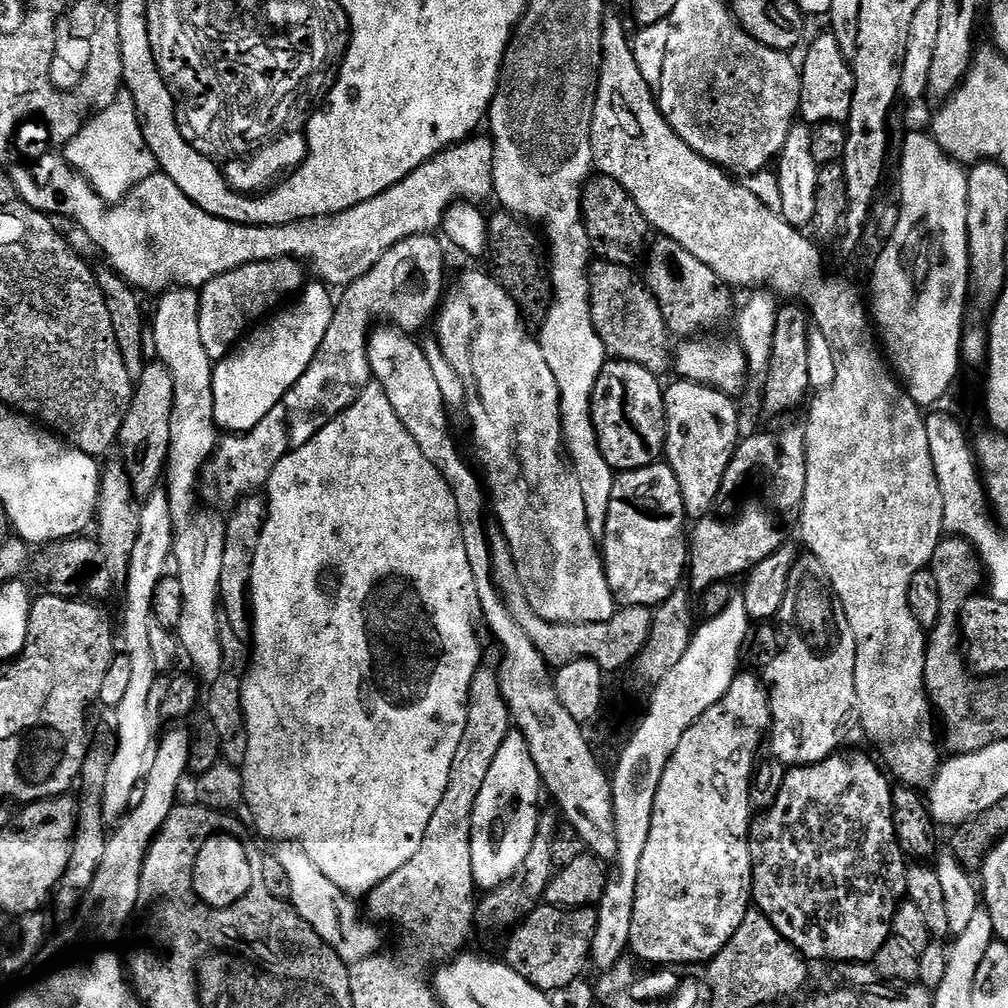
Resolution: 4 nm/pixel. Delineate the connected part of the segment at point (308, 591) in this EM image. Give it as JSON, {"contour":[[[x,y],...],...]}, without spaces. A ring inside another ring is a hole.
{"contour":[[[283,457],[283,458],[281,458],[281,460],[280,460],[280,461],[279,461],[279,462],[278,462],[278,466],[274,466],[274,470],[273,470],[273,471],[272,471],[272,477],[270,477],[270,479],[268,479],[268,483],[267,483],[267,485],[266,485],[266,499],[267,499],[267,503],[268,503],[268,517],[267,517],[267,518],[266,518],[266,520],[265,520],[265,528],[264,528],[264,529],[263,529],[263,530],[262,530],[262,536],[261,536],[261,541],[260,541],[260,543],[258,543],[258,552],[257,552],[257,554],[256,554],[256,555],[255,555],[255,557],[254,557],[254,564],[253,564],[253,570],[252,570],[252,581],[251,581],[251,589],[250,589],[250,599],[251,599],[251,619],[252,619],[252,633],[251,633],[251,635],[252,635],[252,636],[253,636],[253,637],[254,637],[254,639],[255,639],[255,638],[256,638],[256,649],[254,649],[254,650],[253,650],[253,652],[252,652],[252,649],[251,649],[251,652],[250,652],[250,663],[249,663],[249,665],[248,665],[248,670],[247,670],[247,673],[246,673],[246,675],[245,675],[245,677],[244,677],[244,685],[243,685],[243,686],[242,686],[242,690],[241,690],[241,691],[240,691],[240,693],[241,693],[241,694],[242,694],[242,706],[243,706],[243,707],[244,707],[244,721],[245,721],[245,722],[246,722],[246,730],[247,730],[247,731],[248,731],[248,745],[247,745],[247,746],[246,746],[246,758],[245,758],[245,759],[244,759],[244,762],[243,762],[243,765],[242,765],[242,771],[243,771],[243,773],[244,773],[244,798],[245,798],[245,801],[246,801],[246,808],[249,808],[249,810],[250,810],[250,811],[252,811],[252,816],[253,816],[253,818],[254,818],[254,819],[256,819],[256,828],[257,828],[257,829],[256,829],[256,828],[255,828],[255,831],[256,831],[256,832],[257,832],[257,833],[259,833],[259,832],[258,832],[258,831],[260,831],[260,832],[261,832],[261,834],[262,834],[262,835],[264,835],[264,836],[265,836],[265,838],[266,838],[266,839],[268,839],[268,840],[272,840],[272,841],[271,841],[271,842],[295,842],[295,843],[297,843],[297,844],[299,844],[299,845],[300,845],[300,847],[301,847],[301,848],[304,848],[304,849],[305,849],[305,850],[306,850],[306,854],[310,854],[310,858],[311,858],[311,859],[312,859],[312,861],[313,861],[313,862],[314,862],[314,866],[318,866],[318,870],[322,870],[322,874],[326,874],[326,878],[330,878],[330,880],[331,880],[331,881],[332,881],[332,882],[334,882],[334,883],[335,883],[335,884],[336,884],[336,885],[338,885],[338,887],[340,887],[340,888],[341,888],[341,889],[342,889],[342,890],[343,890],[343,891],[344,891],[344,893],[345,893],[345,894],[353,894],[353,893],[352,893],[352,892],[361,892],[361,894],[367,894],[367,893],[370,893],[370,892],[372,892],[372,891],[374,891],[374,890],[375,890],[375,888],[377,888],[377,887],[378,887],[378,885],[379,885],[379,884],[380,884],[380,883],[381,883],[381,882],[383,882],[383,880],[385,880],[385,879],[386,879],[386,878],[390,878],[390,874],[394,874],[394,873],[395,873],[395,872],[397,872],[397,871],[398,871],[398,870],[402,870],[402,866],[406,866],[406,862],[410,862],[410,858],[414,858],[414,854],[418,854],[418,850],[419,850],[419,849],[420,849],[420,847],[421,847],[421,846],[422,846],[422,842],[423,842],[423,841],[424,841],[424,839],[425,839],[425,838],[426,838],[426,830],[427,830],[427,829],[428,829],[428,827],[429,827],[429,826],[430,826],[430,818],[434,818],[434,810],[438,810],[438,802],[442,802],[442,798],[443,798],[443,797],[444,797],[444,795],[445,795],[445,794],[446,794],[446,790],[447,790],[447,789],[448,789],[448,787],[449,787],[449,786],[450,786],[450,770],[451,770],[451,769],[452,769],[452,767],[453,767],[453,766],[454,766],[454,754],[458,754],[458,746],[459,746],[459,745],[460,745],[460,743],[461,743],[461,742],[462,742],[462,734],[463,734],[463,733],[464,733],[464,731],[465,731],[465,730],[466,730],[466,722],[467,722],[467,721],[468,721],[468,698],[469,698],[469,696],[471,696],[471,695],[472,695],[472,680],[473,680],[473,678],[474,678],[474,677],[476,677],[476,670],[477,670],[477,668],[479,668],[479,667],[481,667],[481,664],[482,664],[482,660],[480,660],[480,642],[479,642],[479,640],[478,640],[478,639],[477,639],[477,638],[476,638],[476,620],[477,620],[477,621],[478,621],[478,613],[479,613],[479,612],[480,612],[480,611],[481,611],[481,609],[480,609],[480,602],[479,602],[479,598],[478,598],[478,594],[477,594],[477,593],[476,593],[476,586],[475,586],[475,580],[474,580],[474,572],[473,572],[473,570],[471,570],[471,568],[470,568],[470,562],[468,562],[468,561],[467,561],[467,556],[466,556],[466,546],[465,546],[465,545],[464,545],[464,544],[463,544],[463,530],[462,530],[462,528],[461,528],[461,524],[460,524],[460,522],[459,522],[459,510],[458,510],[458,506],[457,506],[457,505],[456,505],[456,504],[455,504],[455,496],[454,496],[454,494],[453,494],[453,493],[452,493],[452,490],[451,490],[451,488],[450,488],[450,486],[449,486],[449,485],[448,485],[448,484],[447,484],[447,480],[446,480],[446,478],[445,478],[445,477],[444,477],[444,476],[443,476],[443,475],[442,475],[442,473],[440,473],[440,472],[439,472],[439,471],[438,471],[438,469],[436,469],[436,468],[435,468],[435,466],[434,466],[434,463],[432,463],[432,462],[430,462],[430,458],[425,458],[425,460],[287,460],[287,459],[286,459],[286,457]],[[463,656],[464,656],[464,660],[465,660],[465,662],[466,662],[466,663],[468,663],[468,664],[460,664],[460,659],[462,659],[462,658],[463,658]]]}

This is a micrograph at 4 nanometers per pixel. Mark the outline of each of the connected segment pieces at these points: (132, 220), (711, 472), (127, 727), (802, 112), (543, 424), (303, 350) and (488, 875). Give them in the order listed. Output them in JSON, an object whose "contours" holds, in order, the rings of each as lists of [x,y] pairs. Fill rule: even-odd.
{"contours":[[[[473,135],[461,144],[439,152],[433,160],[428,160],[418,170],[414,170],[402,182],[395,184],[390,190],[378,194],[372,200],[362,202],[350,210],[342,210],[333,216],[319,216],[309,220],[299,220],[293,224],[278,226],[254,226],[253,224],[235,224],[222,218],[214,218],[199,208],[172,179],[163,174],[146,178],[138,187],[119,204],[109,205],[94,191],[88,179],[81,176],[68,161],[60,158],[57,164],[48,168],[45,176],[35,176],[26,169],[15,169],[12,180],[16,183],[19,199],[34,210],[45,214],[57,212],[60,216],[69,216],[75,227],[88,237],[93,245],[97,244],[108,255],[107,263],[127,280],[133,288],[141,293],[156,292],[163,294],[173,286],[185,286],[199,290],[214,278],[226,274],[230,270],[238,270],[247,264],[257,264],[263,260],[282,260],[291,258],[307,262],[317,272],[325,285],[353,284],[358,278],[365,276],[373,266],[398,242],[411,236],[426,236],[435,233],[443,225],[448,207],[457,202],[481,202],[493,195],[494,184],[494,152],[495,146],[487,135]]],[[[683,378],[675,382],[664,388],[664,420],[668,423],[664,456],[678,478],[687,519],[695,522],[716,505],[722,478],[742,439],[740,416],[736,413],[737,401],[725,392]]],[[[158,486],[139,505],[140,529],[134,542],[132,561],[129,563],[128,580],[124,587],[124,644],[130,658],[130,683],[122,702],[114,710],[117,724],[116,749],[110,762],[110,774],[106,774],[104,787],[105,817],[120,818],[133,807],[134,797],[146,776],[146,757],[153,751],[152,718],[154,711],[150,708],[150,696],[156,687],[156,656],[152,653],[152,628],[154,613],[152,599],[158,590],[158,582],[166,574],[164,563],[169,563],[174,552],[176,532],[172,529],[172,515],[168,493]],[[144,755],[145,760],[144,760]],[[133,795],[133,796],[132,796]]],[[[826,30],[824,34],[815,38],[806,52],[804,64],[802,60],[800,69],[799,117],[810,126],[847,123],[850,107],[853,105],[855,69],[848,57],[842,54],[842,48],[831,31]]],[[[468,272],[461,278],[460,289],[452,297],[449,295],[439,309],[440,321],[434,334],[450,366],[467,381],[471,391],[472,388],[476,391],[467,397],[466,409],[472,423],[472,440],[488,475],[490,504],[493,509],[496,507],[500,519],[499,531],[508,539],[518,576],[522,578],[522,586],[526,586],[526,596],[536,614],[555,624],[606,622],[618,611],[618,601],[604,573],[597,537],[588,525],[582,486],[575,468],[566,459],[556,375],[546,362],[546,354],[542,354],[539,339],[524,332],[525,317],[510,293],[496,281],[495,275],[485,272]]],[[[309,283],[299,293],[298,298],[293,299],[287,306],[281,307],[275,315],[265,319],[259,326],[253,327],[247,333],[242,347],[215,365],[214,416],[217,429],[228,434],[254,430],[258,422],[262,422],[262,418],[266,417],[266,414],[269,414],[270,410],[278,405],[279,400],[299,382],[307,367],[310,366],[310,362],[314,361],[314,356],[318,353],[319,346],[322,345],[326,330],[330,330],[330,318],[334,318],[336,313],[334,296],[328,293],[331,291],[323,283],[315,283]]],[[[519,730],[508,733],[498,750],[498,758],[494,758],[494,766],[490,766],[490,774],[486,774],[486,782],[478,794],[478,802],[472,815],[472,861],[474,862],[474,878],[481,889],[491,890],[506,882],[526,862],[530,848],[534,846],[536,831],[540,825],[540,792],[542,783],[539,770],[534,764],[526,738]]]]}

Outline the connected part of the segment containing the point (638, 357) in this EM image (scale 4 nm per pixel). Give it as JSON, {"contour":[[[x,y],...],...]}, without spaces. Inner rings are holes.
{"contour":[[[597,259],[588,269],[588,293],[592,321],[611,359],[646,366],[657,378],[673,367],[674,340],[668,331],[662,310],[643,279],[636,277],[637,269],[627,264],[615,264]]]}

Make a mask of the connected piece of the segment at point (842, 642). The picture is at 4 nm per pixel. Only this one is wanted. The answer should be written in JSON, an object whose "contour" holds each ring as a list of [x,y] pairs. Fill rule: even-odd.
{"contour":[[[811,554],[797,555],[794,570],[790,572],[790,582],[786,590],[786,598],[780,607],[778,620],[781,625],[784,623],[788,627],[789,636],[786,636],[786,639],[783,641],[780,653],[766,665],[766,672],[768,672],[766,684],[770,689],[770,699],[772,702],[772,722],[770,725],[772,752],[784,763],[784,766],[817,764],[826,759],[827,756],[833,755],[839,749],[836,747],[851,734],[852,727],[854,729],[857,727],[860,703],[858,702],[858,686],[856,685],[856,635],[850,626],[850,618],[846,618],[846,610],[840,605],[840,601],[836,599],[836,593],[832,591],[830,574],[826,574],[826,566],[822,566],[822,562],[816,556]]]}

